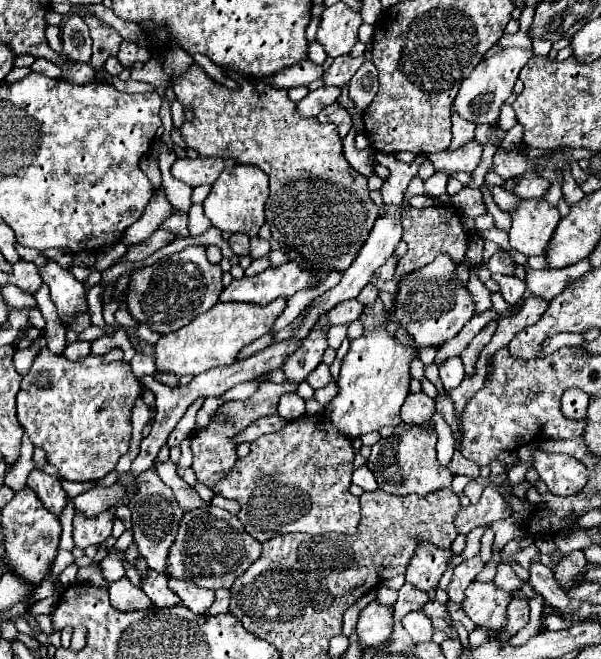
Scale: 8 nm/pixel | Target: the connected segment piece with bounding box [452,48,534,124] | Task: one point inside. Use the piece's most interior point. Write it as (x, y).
(479, 99)

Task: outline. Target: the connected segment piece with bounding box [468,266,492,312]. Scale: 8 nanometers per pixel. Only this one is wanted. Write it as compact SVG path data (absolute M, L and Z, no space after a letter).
M475 266L470 268L470 279L468 280L468 288L472 292L472 298L476 302L476 312L484 312L492 308L492 300L490 300L490 290L480 282L478 272Z

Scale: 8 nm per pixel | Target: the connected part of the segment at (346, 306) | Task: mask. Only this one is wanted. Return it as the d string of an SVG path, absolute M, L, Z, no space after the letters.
M346 300L346 302L338 304L338 306L334 306L330 310L330 314L326 314L326 318L328 318L330 326L350 324L350 322L354 322L354 320L360 318L362 310L364 310L364 306L358 300Z

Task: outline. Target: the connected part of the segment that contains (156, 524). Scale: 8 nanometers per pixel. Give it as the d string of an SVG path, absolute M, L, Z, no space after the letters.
M146 470L136 484L134 494L130 496L130 504L128 508L132 510L132 532L134 532L134 542L140 550L140 554L144 556L146 564L158 572L164 574L166 572L166 562L168 562L168 550L174 544L174 534L178 532L178 522L182 520L182 510L172 494L172 490L158 478L158 474L154 474L154 470Z

